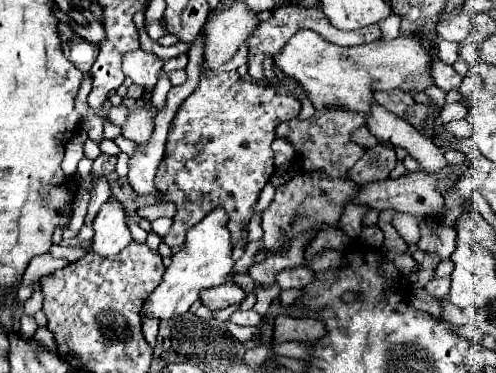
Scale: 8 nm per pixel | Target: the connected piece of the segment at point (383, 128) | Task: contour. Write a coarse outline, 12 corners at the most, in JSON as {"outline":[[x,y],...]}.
{"outline":[[382,105],[372,107],[368,129],[380,141],[404,147],[422,169],[438,171],[446,159],[422,135]]}

